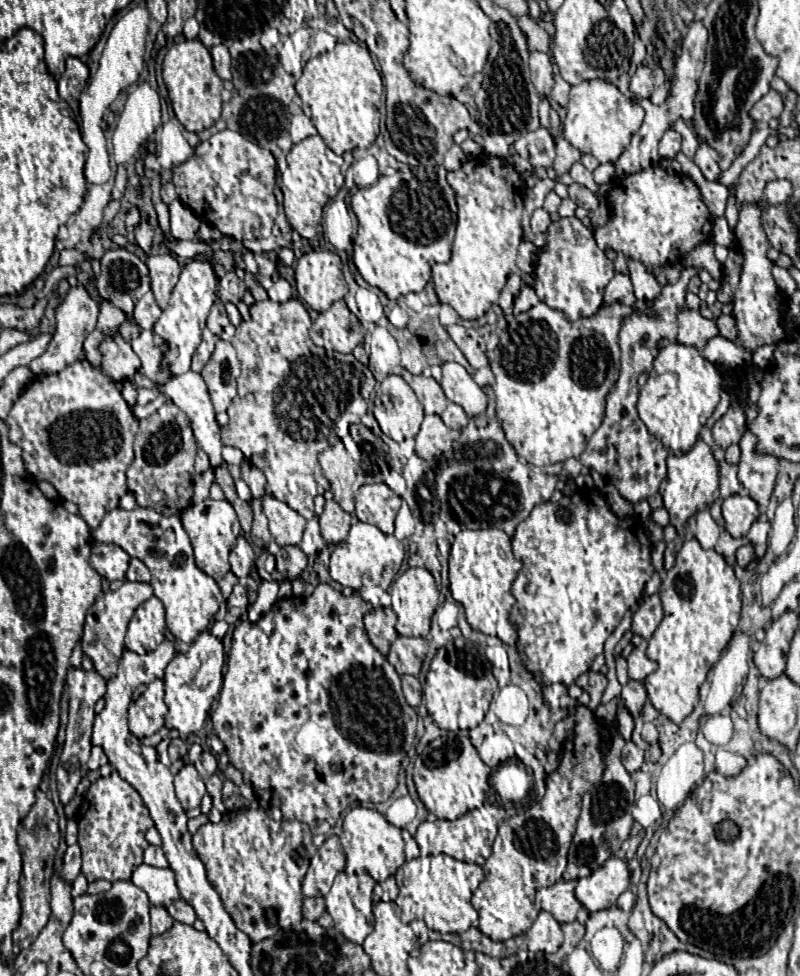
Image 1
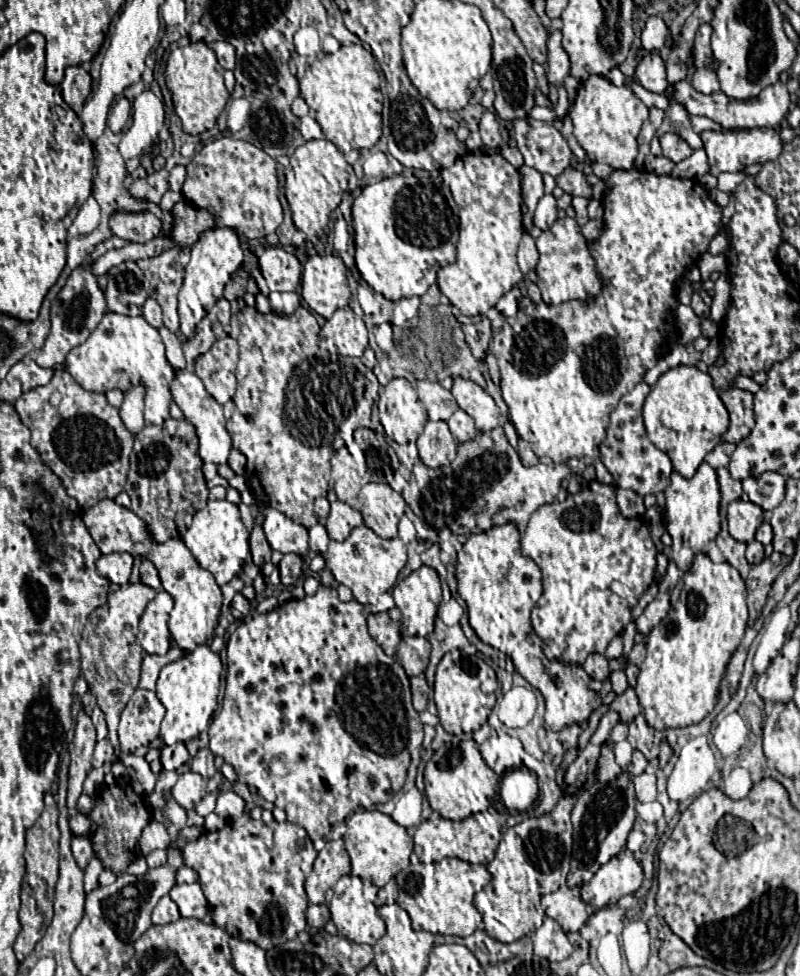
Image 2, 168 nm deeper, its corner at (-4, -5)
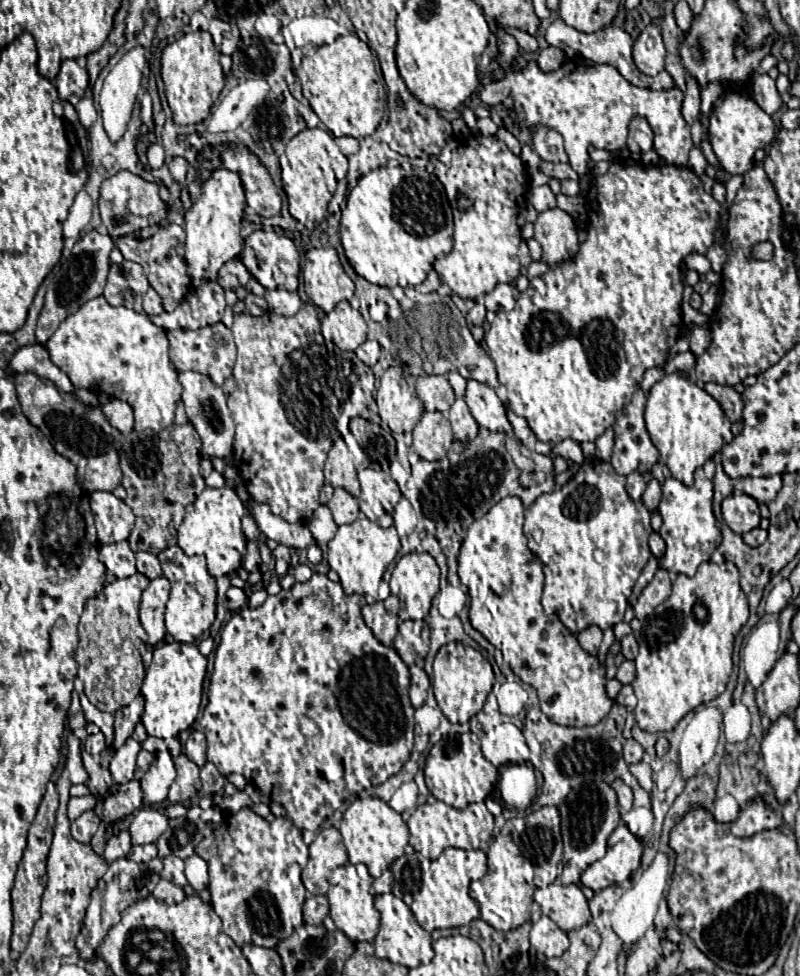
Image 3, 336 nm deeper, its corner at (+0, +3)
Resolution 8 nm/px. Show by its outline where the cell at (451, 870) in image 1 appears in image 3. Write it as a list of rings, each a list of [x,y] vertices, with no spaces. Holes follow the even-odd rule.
[[[454,847],[445,849],[436,861],[424,859],[416,851],[406,853],[390,867],[396,879],[394,895],[400,895],[402,901],[404,899],[410,905],[411,908],[408,909],[411,909],[416,921],[426,931],[470,925],[470,921],[480,917],[480,909],[476,901],[472,901],[468,891],[472,880],[484,877],[487,869],[487,856],[484,851],[466,851]]]

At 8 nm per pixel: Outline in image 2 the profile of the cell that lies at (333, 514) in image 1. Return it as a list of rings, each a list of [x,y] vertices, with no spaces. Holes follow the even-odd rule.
[[[334,501],[330,507],[330,515],[326,519],[326,531],[330,539],[344,541],[350,535],[350,531],[360,523],[362,523],[362,515],[356,509],[352,509],[342,501]]]

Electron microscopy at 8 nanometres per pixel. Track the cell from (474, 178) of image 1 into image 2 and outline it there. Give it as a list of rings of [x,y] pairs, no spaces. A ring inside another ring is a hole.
[[[464,155],[458,157],[452,167],[441,170],[443,183],[452,191],[452,197],[458,205],[460,217],[460,239],[458,239],[458,259],[454,265],[446,265],[438,271],[438,287],[450,299],[454,307],[458,307],[464,315],[484,315],[490,307],[498,303],[498,299],[508,293],[514,285],[522,281],[522,271],[516,261],[516,251],[520,239],[524,235],[522,227],[522,195],[520,195],[520,173],[512,167],[502,155]]]

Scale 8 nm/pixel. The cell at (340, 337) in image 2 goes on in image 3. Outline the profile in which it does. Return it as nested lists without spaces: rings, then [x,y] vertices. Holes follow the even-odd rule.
[[[348,301],[338,303],[336,309],[326,314],[321,320],[321,333],[328,350],[328,357],[335,357],[333,351],[336,346],[344,351],[356,351],[366,341],[366,331],[368,331],[368,327],[366,327],[364,317],[356,309],[352,309]]]

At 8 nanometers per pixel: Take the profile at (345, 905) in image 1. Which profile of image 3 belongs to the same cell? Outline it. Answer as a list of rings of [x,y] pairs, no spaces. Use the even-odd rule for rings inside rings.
[[[342,865],[330,873],[328,881],[330,881],[330,889],[328,889],[330,917],[334,919],[336,929],[342,931],[354,943],[358,943],[358,941],[372,943],[376,933],[378,933],[378,927],[380,927],[380,913],[374,907],[374,897],[368,891],[362,891],[356,867],[354,865]]]

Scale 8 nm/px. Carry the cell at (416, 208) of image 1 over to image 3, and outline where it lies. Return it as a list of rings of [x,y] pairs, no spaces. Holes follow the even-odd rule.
[[[380,167],[360,177],[342,211],[340,237],[354,271],[380,287],[420,285],[434,259],[452,251],[452,211],[440,187],[402,167]]]

